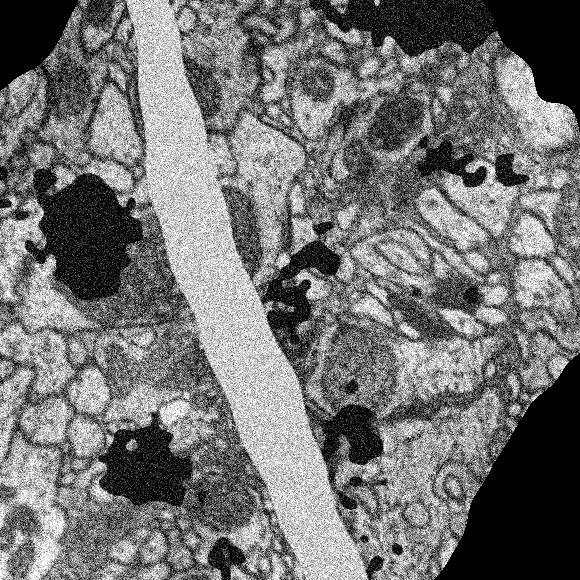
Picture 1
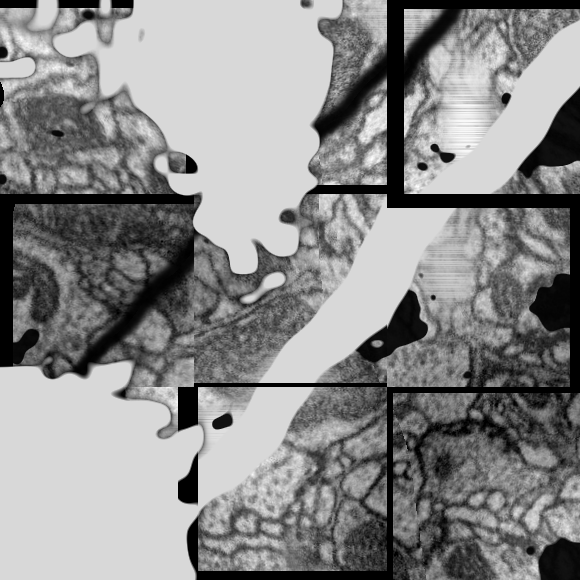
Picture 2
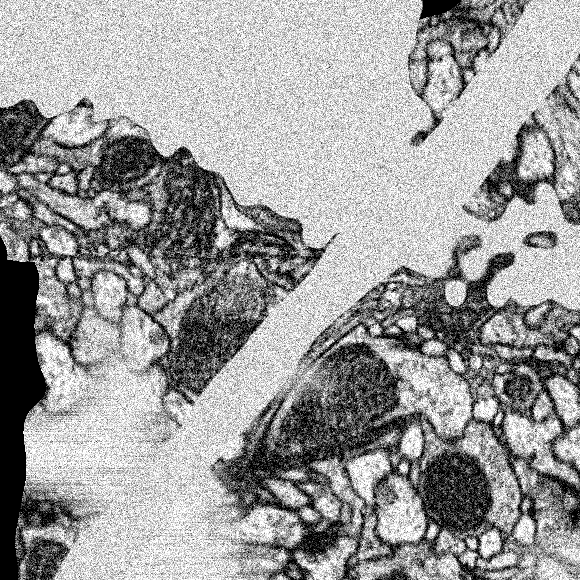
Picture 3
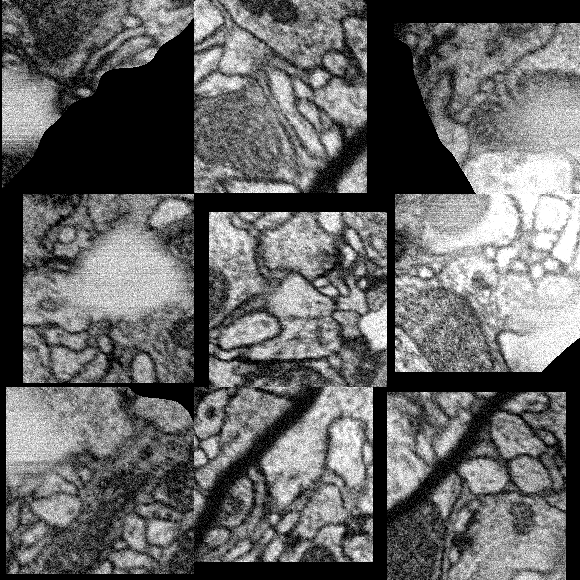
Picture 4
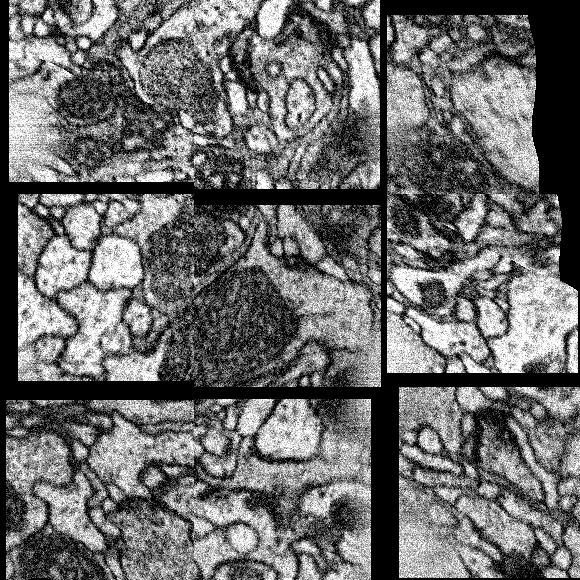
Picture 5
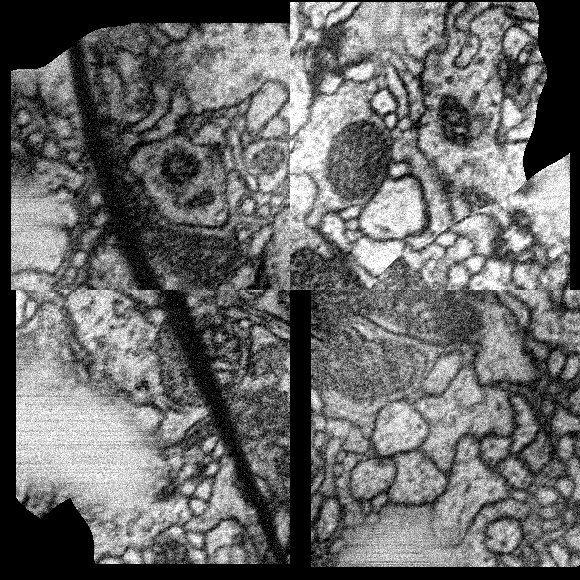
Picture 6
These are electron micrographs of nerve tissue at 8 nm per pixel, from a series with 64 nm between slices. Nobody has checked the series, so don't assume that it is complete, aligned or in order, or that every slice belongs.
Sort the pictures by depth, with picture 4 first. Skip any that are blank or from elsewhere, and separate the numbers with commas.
4, 2, 1, 5, 6, 3

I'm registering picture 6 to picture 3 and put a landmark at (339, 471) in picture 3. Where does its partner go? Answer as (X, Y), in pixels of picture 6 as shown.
(420, 260)

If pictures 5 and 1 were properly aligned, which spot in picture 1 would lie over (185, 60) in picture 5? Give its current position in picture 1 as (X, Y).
(379, 376)

